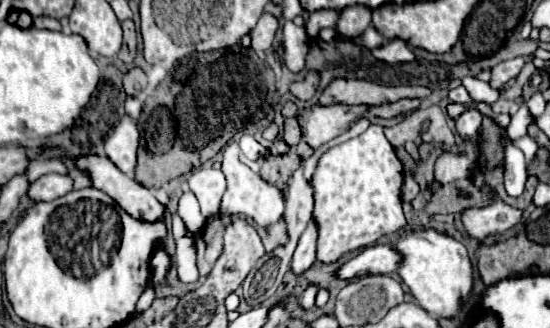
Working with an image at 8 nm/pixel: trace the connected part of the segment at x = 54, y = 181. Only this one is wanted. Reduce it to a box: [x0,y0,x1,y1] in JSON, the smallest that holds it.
[27,173,73,201]

